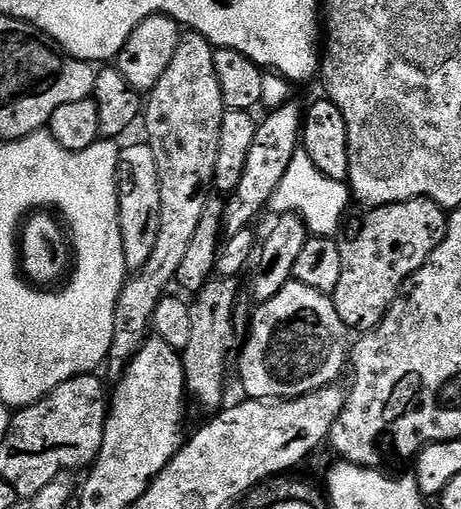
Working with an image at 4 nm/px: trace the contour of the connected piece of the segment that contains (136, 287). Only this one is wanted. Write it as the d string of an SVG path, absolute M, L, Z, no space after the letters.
M192 32L182 33L179 48L175 48L175 56L171 64L167 64L167 72L163 72L163 76L159 76L159 84L148 91L147 101L143 106L144 137L155 152L155 164L159 168L159 237L155 239L151 260L147 260L147 264L143 264L143 268L136 270L126 281L115 304L115 332L107 359L107 367L109 366L109 374L113 380L120 379L145 339L150 337L155 304L159 304L159 300L168 291L165 289L174 285L179 264L183 264L187 247L195 237L195 228L199 228L199 220L203 217L206 200L204 190L208 191L213 181L215 160L219 156L219 132L223 128L223 116L226 112L223 92L219 92L219 76L215 76L214 49L203 36Z

